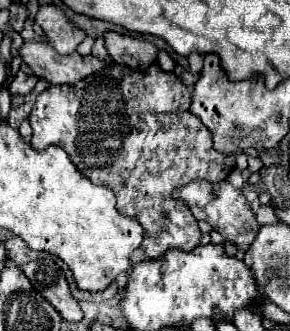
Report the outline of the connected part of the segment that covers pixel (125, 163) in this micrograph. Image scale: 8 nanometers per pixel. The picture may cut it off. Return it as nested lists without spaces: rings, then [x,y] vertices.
[[[156,63],[146,71],[146,73],[140,73],[140,71],[132,71],[128,67],[122,67],[122,65],[114,65],[110,67],[104,75],[96,75],[96,77],[88,77],[88,79],[82,79],[78,81],[76,85],[52,85],[48,87],[44,93],[38,95],[36,103],[34,103],[34,109],[32,109],[32,115],[30,115],[30,125],[32,125],[32,147],[38,149],[38,151],[44,151],[46,147],[50,145],[60,145],[72,159],[72,163],[78,167],[78,171],[88,177],[92,183],[96,185],[106,185],[114,191],[116,199],[118,199],[118,209],[126,207],[124,215],[128,217],[136,217],[142,227],[144,227],[144,241],[142,241],[142,249],[144,253],[150,257],[150,259],[160,259],[166,251],[170,249],[180,249],[180,251],[192,251],[194,247],[200,245],[200,239],[202,239],[202,233],[198,229],[198,223],[194,219],[194,215],[190,213],[188,205],[182,203],[182,201],[174,201],[172,193],[184,185],[188,185],[190,181],[196,181],[196,179],[206,179],[210,183],[216,183],[216,181],[222,181],[228,177],[230,173],[230,167],[228,167],[228,159],[232,157],[226,157],[222,153],[218,153],[214,149],[214,143],[212,143],[212,135],[210,131],[206,131],[206,127],[202,125],[202,121],[190,113],[190,91],[186,89],[186,85],[182,83],[180,77],[176,77],[174,73],[166,73],[162,71]]]

